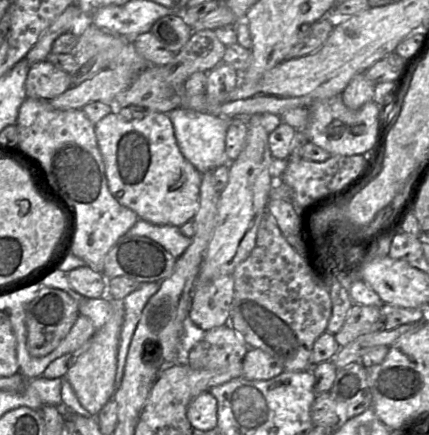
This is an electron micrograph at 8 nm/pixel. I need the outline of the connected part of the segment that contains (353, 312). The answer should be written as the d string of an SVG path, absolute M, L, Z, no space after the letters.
M353 304L343 327L334 336L342 348L361 335L381 329L382 316L380 306Z

